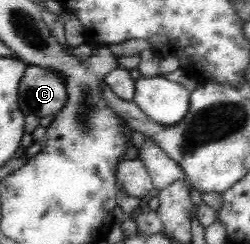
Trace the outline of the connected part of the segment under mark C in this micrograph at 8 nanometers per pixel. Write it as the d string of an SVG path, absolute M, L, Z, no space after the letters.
M27 65L18 87L23 116L45 118L57 114L68 102L65 75L55 68Z

